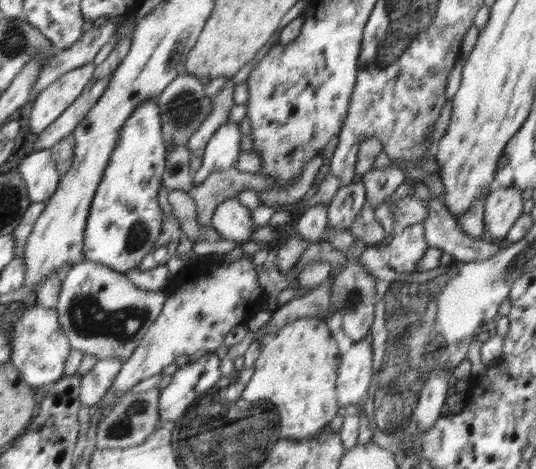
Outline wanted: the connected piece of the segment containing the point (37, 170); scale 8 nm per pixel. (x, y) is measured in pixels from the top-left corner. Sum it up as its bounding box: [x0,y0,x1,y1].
[17,150,61,204]

